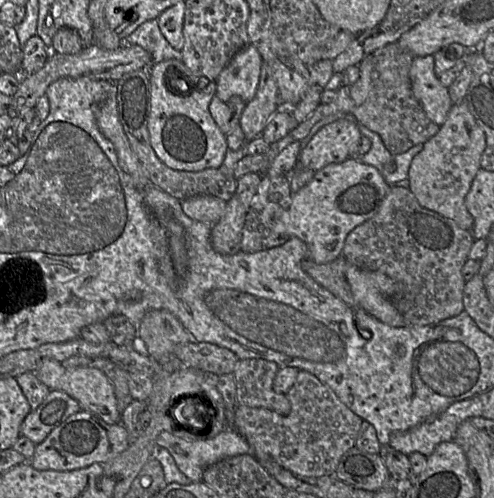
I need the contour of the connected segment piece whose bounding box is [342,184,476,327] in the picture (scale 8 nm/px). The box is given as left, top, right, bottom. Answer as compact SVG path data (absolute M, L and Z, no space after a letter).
M397 184L390 187L378 212L349 233L342 255L358 268L378 271L393 279L399 285L394 302L406 326L421 327L464 312L463 292L466 281L462 268L475 241L470 231L463 230L454 221L423 208L405 184Z

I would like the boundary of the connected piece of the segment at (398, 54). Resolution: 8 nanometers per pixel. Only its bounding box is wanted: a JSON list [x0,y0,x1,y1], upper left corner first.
[233,42,440,179]

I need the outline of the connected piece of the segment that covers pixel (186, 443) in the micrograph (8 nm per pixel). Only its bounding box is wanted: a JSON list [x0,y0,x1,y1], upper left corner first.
[156,427,250,482]

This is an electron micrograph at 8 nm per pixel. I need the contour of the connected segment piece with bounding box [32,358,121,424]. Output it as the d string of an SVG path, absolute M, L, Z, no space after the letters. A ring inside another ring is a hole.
M44 358L32 372L51 390L64 391L77 400L81 410L98 415L107 424L121 422L121 412L118 409L114 386L101 370L92 367L65 368L57 360Z

